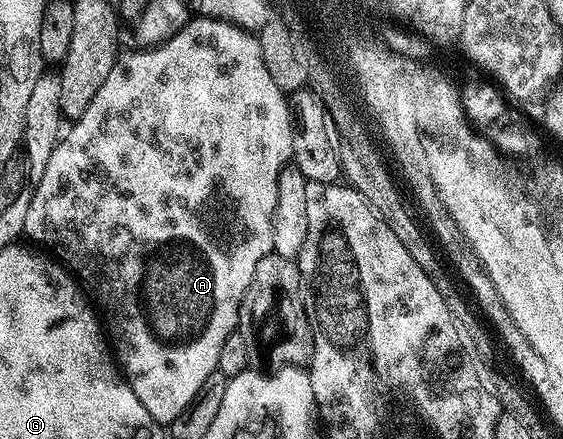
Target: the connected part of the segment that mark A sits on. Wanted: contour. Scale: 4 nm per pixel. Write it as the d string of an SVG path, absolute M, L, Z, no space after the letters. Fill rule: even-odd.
M193 16L181 30L160 45L133 48L130 54L122 53L107 80L103 80L99 92L95 92L95 100L87 104L87 112L83 112L83 116L76 118L70 126L73 127L64 131L61 141L51 152L43 176L36 179L37 187L32 187L24 237L56 255L84 283L103 315L103 326L119 369L135 396L139 396L139 404L151 412L156 422L171 423L175 416L189 407L191 400L195 400L199 388L203 388L203 380L217 373L223 343L242 321L245 293L251 284L251 276L255 276L255 266L263 256L273 253L273 213L279 190L278 176L293 156L295 119L289 109L286 91L271 80L271 72L267 72L263 60L261 40L256 33L221 18Z

